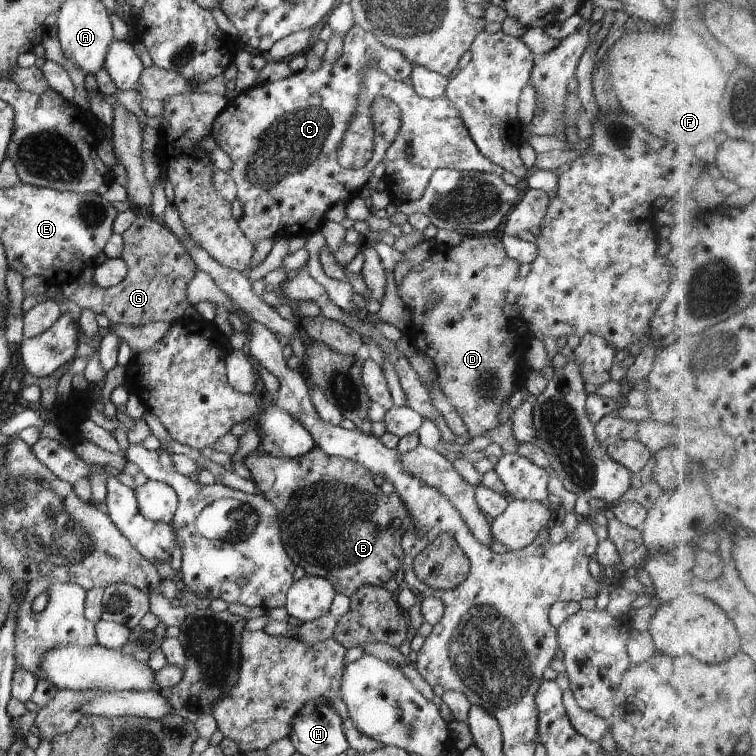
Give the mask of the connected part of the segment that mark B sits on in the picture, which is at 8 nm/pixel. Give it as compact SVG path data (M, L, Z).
M319 447L294 459L270 457L258 448L244 460L244 466L252 474L261 495L277 509L284 549L295 567L301 566L307 576L326 578L336 593L348 598L360 586L385 587L391 578L395 578L403 562L401 539L409 526L410 516L398 494L384 494L364 466L349 459L327 456Z

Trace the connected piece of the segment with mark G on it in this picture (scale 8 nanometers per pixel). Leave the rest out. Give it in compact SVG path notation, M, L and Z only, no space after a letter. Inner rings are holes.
M138 216L134 223L125 232L122 232L121 238L124 242L121 257L126 259L127 276L122 282L108 289L102 289L95 283L79 286L70 298L68 303L70 308L77 311L89 309L96 315L104 314L112 325L143 326L155 321L172 324L180 320L186 308L190 306L186 299L188 282L198 272L192 258L188 255L187 249L182 245L182 241L166 225L162 226L160 222L146 218L146 216Z

